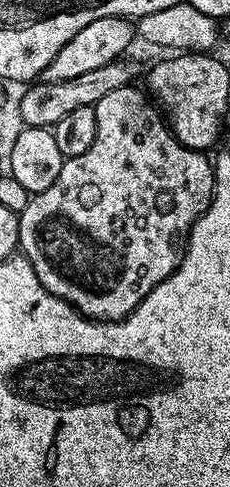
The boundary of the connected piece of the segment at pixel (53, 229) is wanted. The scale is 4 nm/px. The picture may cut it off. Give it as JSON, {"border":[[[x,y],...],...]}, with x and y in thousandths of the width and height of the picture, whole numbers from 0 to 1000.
{"border":[[[557,175],[552,179],[517,179],[517,187],[478,187],[465,195],[448,195],[448,203],[430,203],[430,211],[404,218],[413,228],[413,294],[396,294],[396,302],[378,302],[378,310],[361,310],[361,318],[326,318],[296,326],[270,329],[257,361],[243,363],[239,376],[222,376],[222,384],[204,384],[204,392],[139,398],[117,417],[117,425],[83,441],[83,511],[109,530],[135,540],[135,548],[152,548],[152,565],[170,573],[170,581],[187,581],[187,589],[204,589],[204,598],[222,598],[222,606],[239,606],[257,614],[274,614],[296,626],[317,626],[339,639],[387,653],[396,659],[530,659],[570,639],[587,639],[587,630],[604,630],[604,622],[622,622],[622,614],[639,606],[657,606],[657,598],[674,589],[691,589],[691,581],[709,581],[709,573],[726,573],[778,548],[778,540],[804,530],[804,507],[822,491],[822,478],[839,470],[839,462],[900,433],[900,425],[926,407],[926,343],[930,333],[909,331],[887,312],[865,306],[822,306],[809,298],[783,298],[770,283],[752,277],[752,267],[735,263],[713,238],[691,230],[687,218],[626,189],[622,193],[596,185],[596,179]]]}

